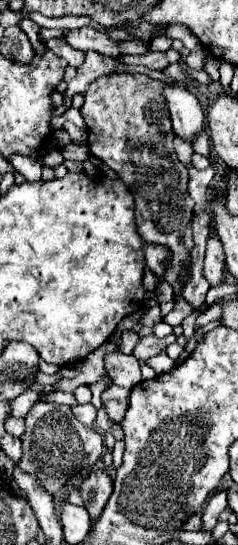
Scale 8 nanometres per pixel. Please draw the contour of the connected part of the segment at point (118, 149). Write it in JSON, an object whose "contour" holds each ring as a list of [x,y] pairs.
{"contour":[[[112,74],[107,76],[105,80],[96,80],[91,83],[89,90],[85,92],[85,102],[81,106],[81,114],[83,114],[85,126],[87,126],[89,152],[93,156],[97,156],[101,162],[105,162],[111,170],[115,170],[135,198],[135,218],[137,218],[137,230],[139,230],[141,238],[145,242],[163,244],[173,252],[173,268],[165,272],[165,280],[175,288],[175,294],[179,294],[181,292],[181,282],[179,282],[181,264],[189,256],[189,252],[181,244],[181,232],[185,230],[185,224],[189,224],[189,220],[193,218],[193,204],[195,202],[187,192],[189,172],[177,160],[177,154],[173,148],[175,132],[173,132],[171,116],[167,110],[167,100],[163,96],[165,88],[167,88],[167,82],[153,80],[144,74]]]}

